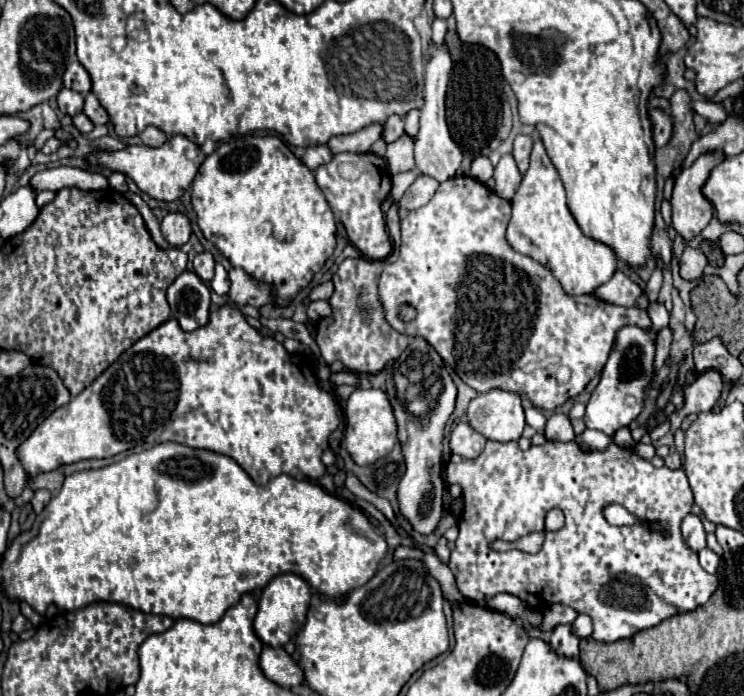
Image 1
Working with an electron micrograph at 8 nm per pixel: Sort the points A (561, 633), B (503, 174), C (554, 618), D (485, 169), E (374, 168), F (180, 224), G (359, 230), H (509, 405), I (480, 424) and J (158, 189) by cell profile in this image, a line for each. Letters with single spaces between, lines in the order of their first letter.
A
B
C
D
E G
F
H I
J

